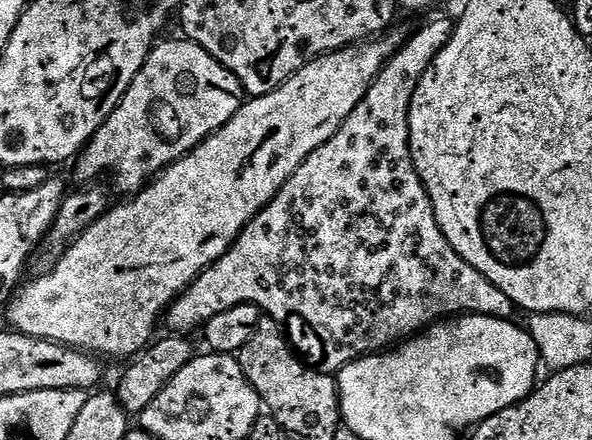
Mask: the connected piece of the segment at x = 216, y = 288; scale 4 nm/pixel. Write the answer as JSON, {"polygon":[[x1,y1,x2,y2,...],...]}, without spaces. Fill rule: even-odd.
{"polygon":[[453,17,434,18,427,26,420,27,407,42,403,41,399,45,393,56,382,65,382,70,376,76,372,88,368,88,364,100,360,100,360,104,356,104,352,116,348,116,348,120,342,122,336,136,332,136,332,140,328,140,323,146,316,148,316,152,312,152,312,156,308,156,308,160,304,160,304,164,300,164,300,168,296,168,296,172,282,185,278,195,242,229,230,251,224,256,220,256,220,260,212,263,183,294,174,299,164,318,165,325,167,322,171,331,190,332,186,330,194,330,197,326,199,329,205,327,206,322,212,320,212,316,216,316,220,312,228,312,228,308,236,308,240,304,252,304,258,307,265,317,274,319,284,327,287,339,303,359,317,364,323,374,337,375,338,371,348,363,355,362,366,354,385,351,447,316,487,314,493,318,513,319,515,317,516,307,513,300,504,296,504,292,500,292,500,288,496,288,496,284,492,284,484,275,476,272,476,268,472,268,472,264,465,262,444,236,444,232,438,226,436,212,430,203,430,194,416,172,414,157,410,151,412,96,420,84,424,72,428,72,432,60,436,60,436,56,440,56,440,52,446,47,450,37,454,35,455,25]]}

